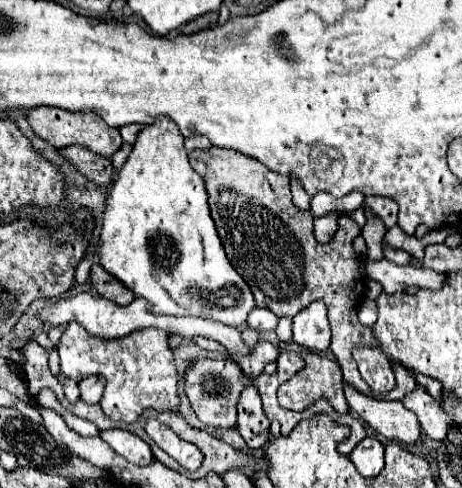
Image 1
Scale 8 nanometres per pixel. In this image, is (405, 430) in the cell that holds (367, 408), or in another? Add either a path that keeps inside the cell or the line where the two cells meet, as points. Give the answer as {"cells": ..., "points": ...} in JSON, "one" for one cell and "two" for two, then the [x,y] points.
{"cells":"one","points":[[398,423]]}

